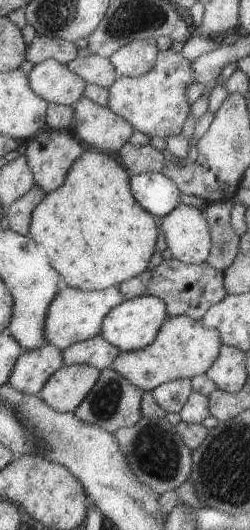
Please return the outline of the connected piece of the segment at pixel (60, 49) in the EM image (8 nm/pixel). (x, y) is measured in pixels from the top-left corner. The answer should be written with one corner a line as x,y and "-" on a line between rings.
35,35
30,44
26,45
24,59
31,64
37,64
45,59
53,59
66,65
70,60
77,57
77,48
72,42
51,37

